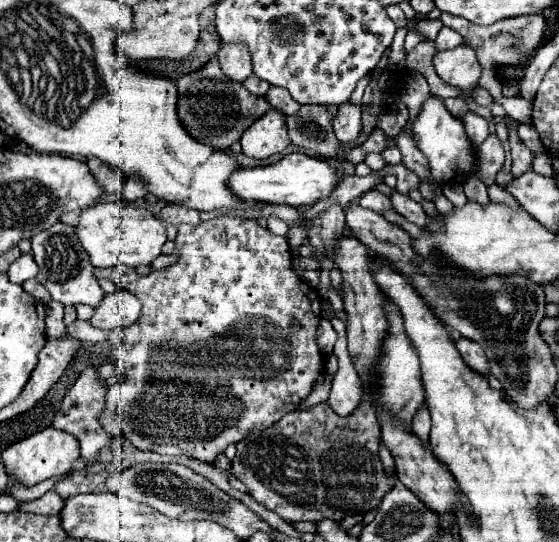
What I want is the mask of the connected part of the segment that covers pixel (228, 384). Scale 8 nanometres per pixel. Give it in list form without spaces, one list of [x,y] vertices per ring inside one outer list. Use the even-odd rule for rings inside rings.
[[[220,216],[216,220],[208,220],[198,224],[196,228],[192,226],[178,226],[178,236],[176,236],[176,248],[180,250],[180,260],[168,268],[154,270],[148,276],[138,276],[134,268],[96,268],[96,278],[108,278],[116,284],[118,290],[128,290],[132,292],[140,302],[142,302],[142,314],[138,322],[122,330],[122,340],[112,346],[110,350],[110,362],[124,366],[124,374],[120,368],[120,378],[116,384],[108,386],[106,390],[106,408],[100,412],[98,420],[104,430],[108,430],[112,436],[120,436],[130,440],[138,450],[148,450],[148,452],[158,452],[158,454],[168,454],[168,456],[190,456],[200,462],[214,464],[216,456],[226,452],[230,444],[236,444],[244,440],[250,432],[254,430],[264,430],[276,424],[286,412],[292,412],[300,406],[310,396],[310,390],[324,370],[324,356],[320,348],[316,346],[316,326],[320,322],[320,294],[316,288],[312,288],[308,282],[298,278],[292,266],[292,252],[290,244],[284,236],[274,236],[268,228],[264,228],[258,220],[242,220],[234,216]],[[292,318],[298,322],[300,330],[278,330],[278,328],[290,328]]]

